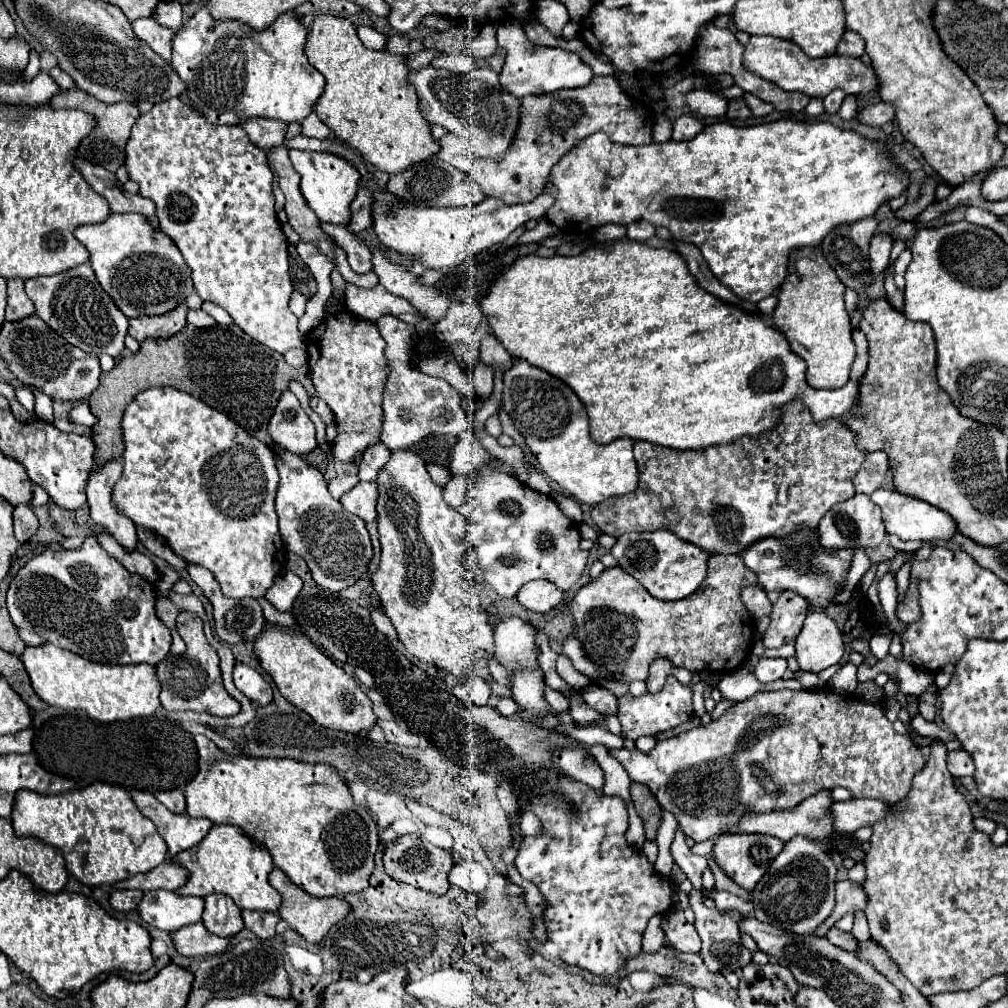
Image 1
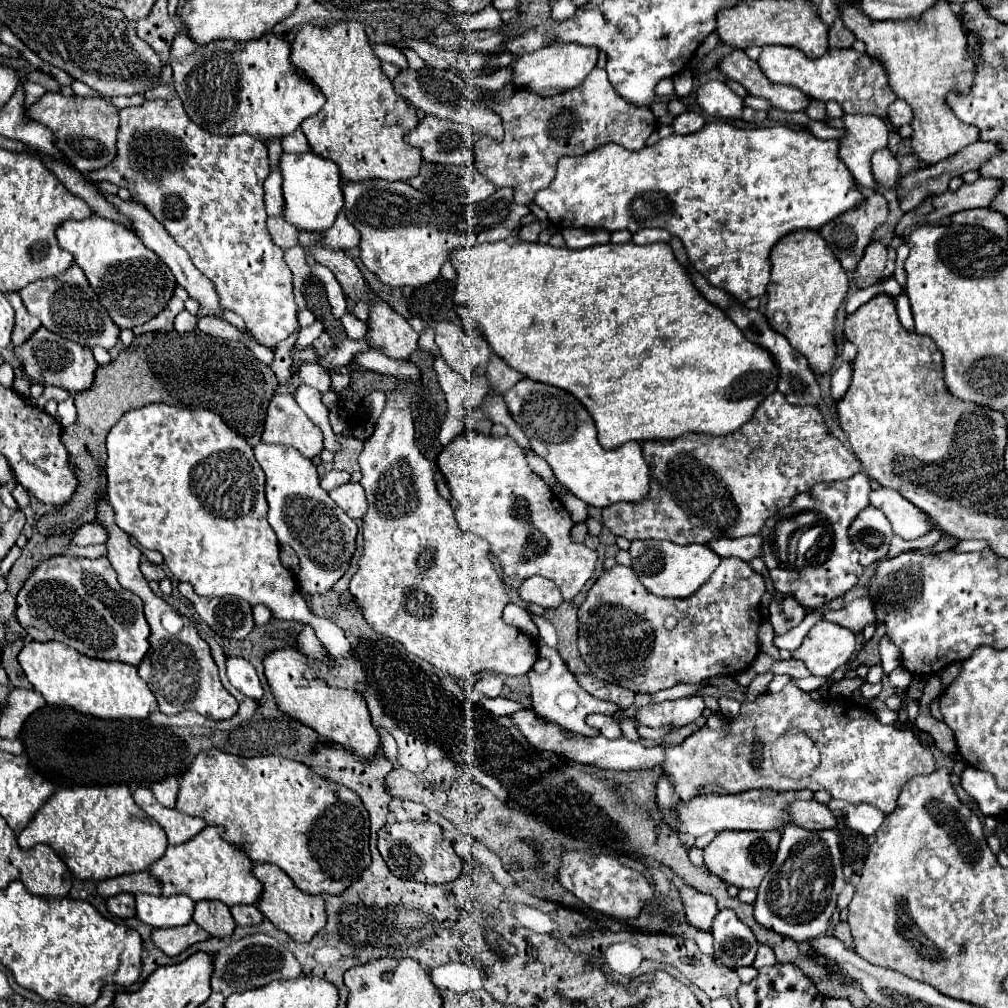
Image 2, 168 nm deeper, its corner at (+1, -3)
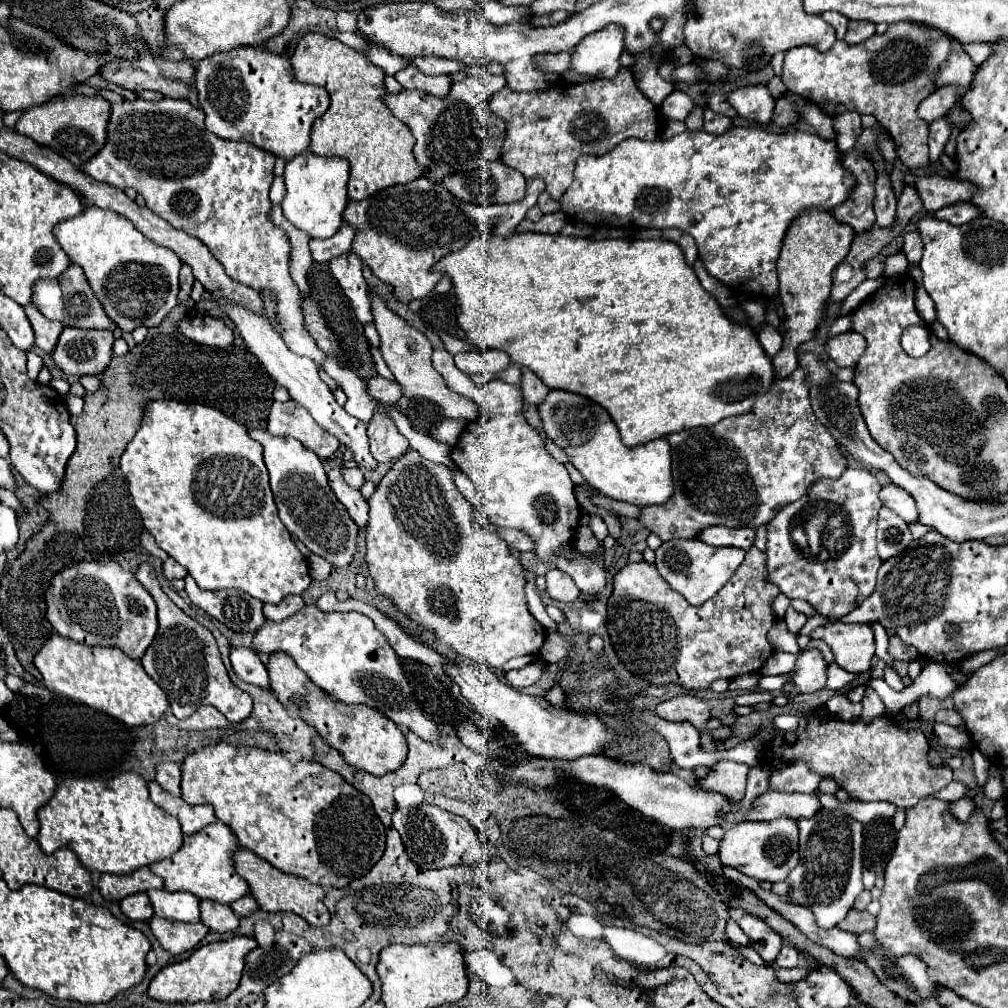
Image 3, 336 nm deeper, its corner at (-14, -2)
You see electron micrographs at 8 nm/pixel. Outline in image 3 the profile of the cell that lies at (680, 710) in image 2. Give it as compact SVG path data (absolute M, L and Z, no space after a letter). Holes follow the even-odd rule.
M753 691L746 692L735 698L735 704L739 706L754 706L762 702L772 702L774 697L769 692Z

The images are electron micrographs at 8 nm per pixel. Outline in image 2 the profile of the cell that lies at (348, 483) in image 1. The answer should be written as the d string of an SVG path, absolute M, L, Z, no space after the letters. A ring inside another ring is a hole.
M329 470L323 478L321 478L321 488L323 490L333 490L341 484L347 484L349 482L349 474L347 472L341 472L341 470Z

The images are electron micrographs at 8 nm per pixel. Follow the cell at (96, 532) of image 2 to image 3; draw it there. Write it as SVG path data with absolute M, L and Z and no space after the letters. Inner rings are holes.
M148 531L140 533L140 545L142 545L142 547L148 551L148 553L152 553L154 557L158 557L158 559L162 559L162 561L166 561L166 559L170 557L166 551L162 551L162 549L156 545L154 537L152 537Z

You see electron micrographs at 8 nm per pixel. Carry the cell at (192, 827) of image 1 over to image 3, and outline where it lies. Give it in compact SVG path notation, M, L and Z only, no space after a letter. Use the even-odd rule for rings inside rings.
M150 781L148 789L150 789L150 799L158 807L162 807L166 813L174 815L180 821L184 835L194 835L194 833L202 831L204 827L216 823L216 815L214 815L212 805L196 805L196 807L192 807L184 799L172 797L156 781Z

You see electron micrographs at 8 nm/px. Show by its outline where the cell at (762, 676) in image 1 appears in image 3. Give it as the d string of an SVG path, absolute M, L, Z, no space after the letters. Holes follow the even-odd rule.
M836 663L828 665L828 681L826 681L826 687L828 687L828 689L838 691L838 689L846 687L846 685L848 685L850 681L854 681L854 679L856 679L854 673L848 673L848 671L840 669Z

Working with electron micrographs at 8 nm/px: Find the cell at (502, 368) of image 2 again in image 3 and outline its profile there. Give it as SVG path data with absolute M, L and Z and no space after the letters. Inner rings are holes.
M520 367L520 371L522 371L522 395L524 395L524 399L532 405L540 403L550 389L528 367Z

